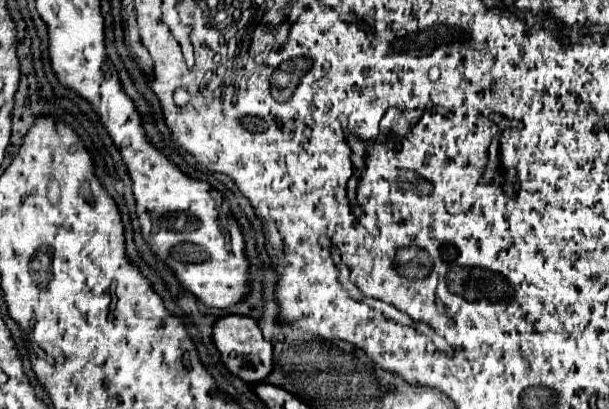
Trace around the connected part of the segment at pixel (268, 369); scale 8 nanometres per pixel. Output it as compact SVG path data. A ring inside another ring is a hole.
M226 315L218 319L214 325L214 343L222 355L222 361L230 369L230 373L238 375L246 383L264 381L272 373L272 367L274 367L272 343L264 339L256 319L242 317L242 315Z

